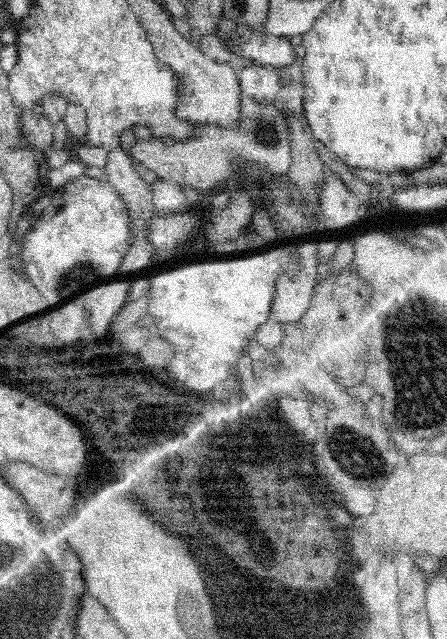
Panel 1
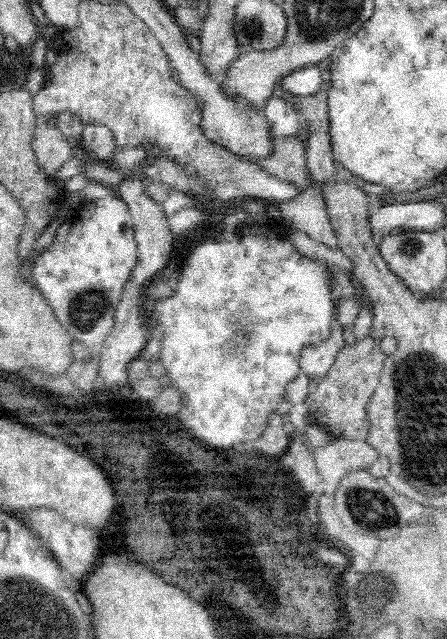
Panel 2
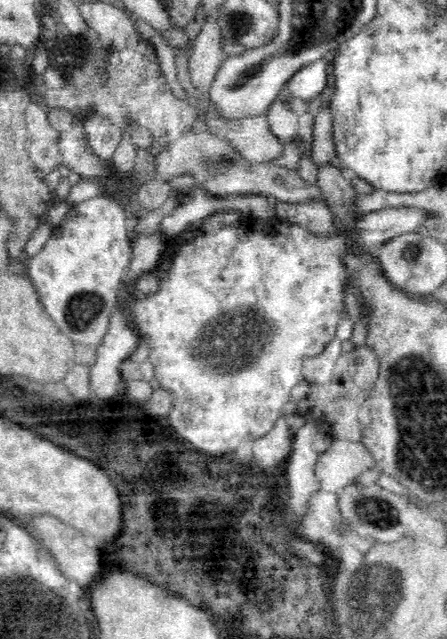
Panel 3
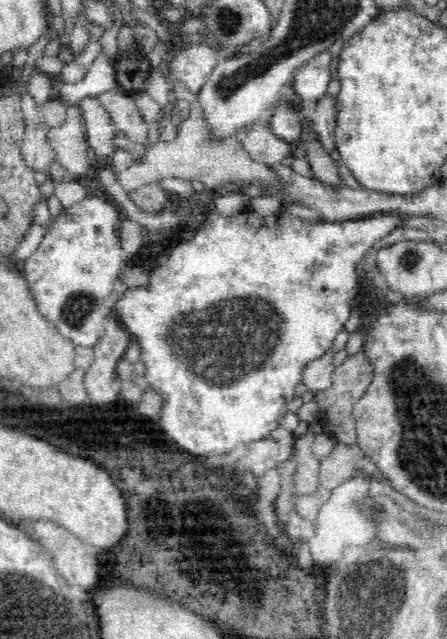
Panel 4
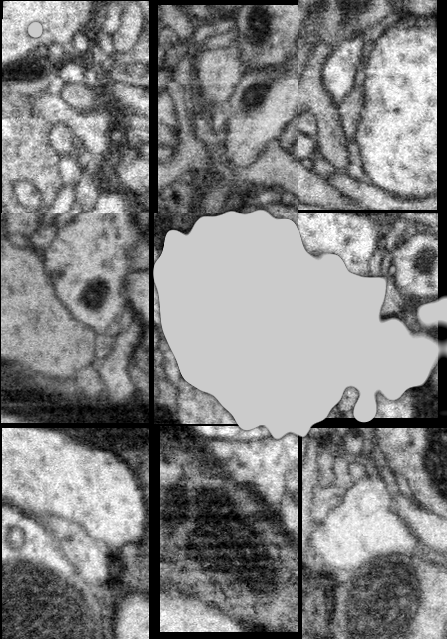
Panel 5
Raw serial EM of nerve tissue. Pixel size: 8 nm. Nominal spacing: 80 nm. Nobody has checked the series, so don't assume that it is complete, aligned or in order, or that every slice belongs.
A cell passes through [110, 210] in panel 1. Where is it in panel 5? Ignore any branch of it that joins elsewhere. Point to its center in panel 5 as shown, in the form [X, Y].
[87, 260]

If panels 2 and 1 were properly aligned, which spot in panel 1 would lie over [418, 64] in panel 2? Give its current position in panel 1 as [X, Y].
[396, 39]

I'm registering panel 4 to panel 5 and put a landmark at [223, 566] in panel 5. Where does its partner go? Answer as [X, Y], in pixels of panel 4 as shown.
[200, 579]

